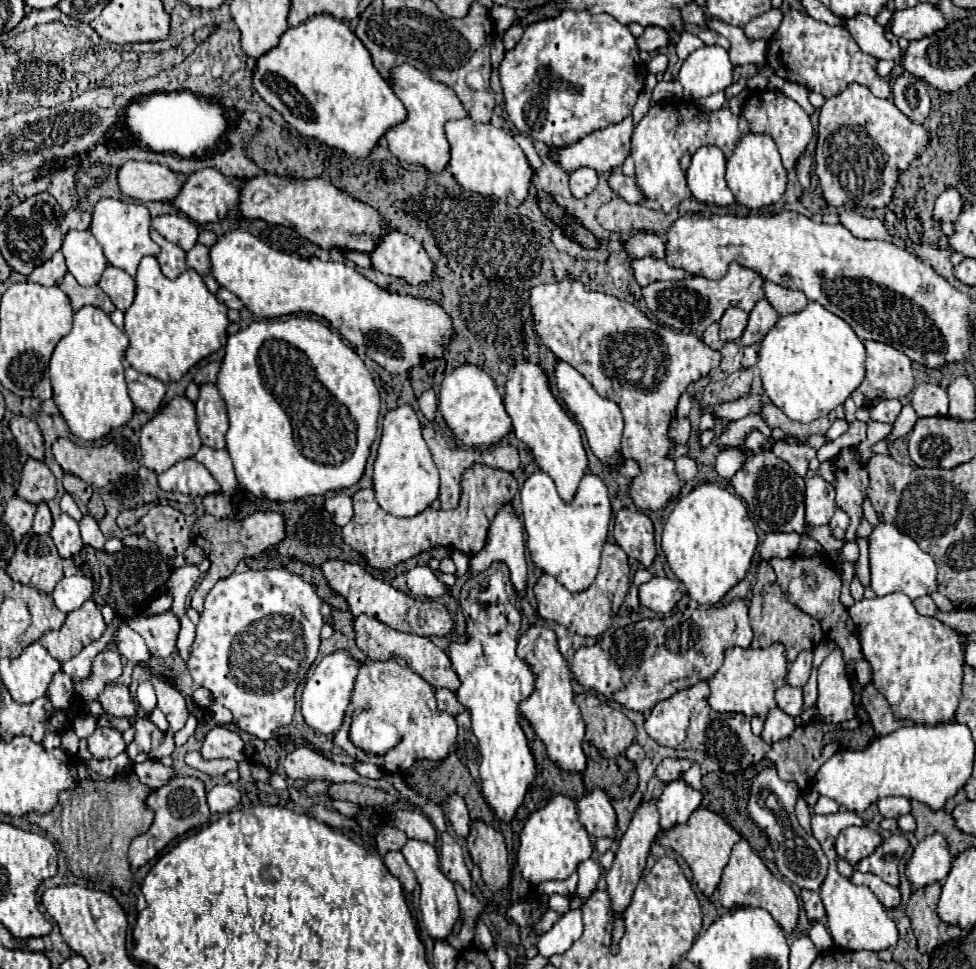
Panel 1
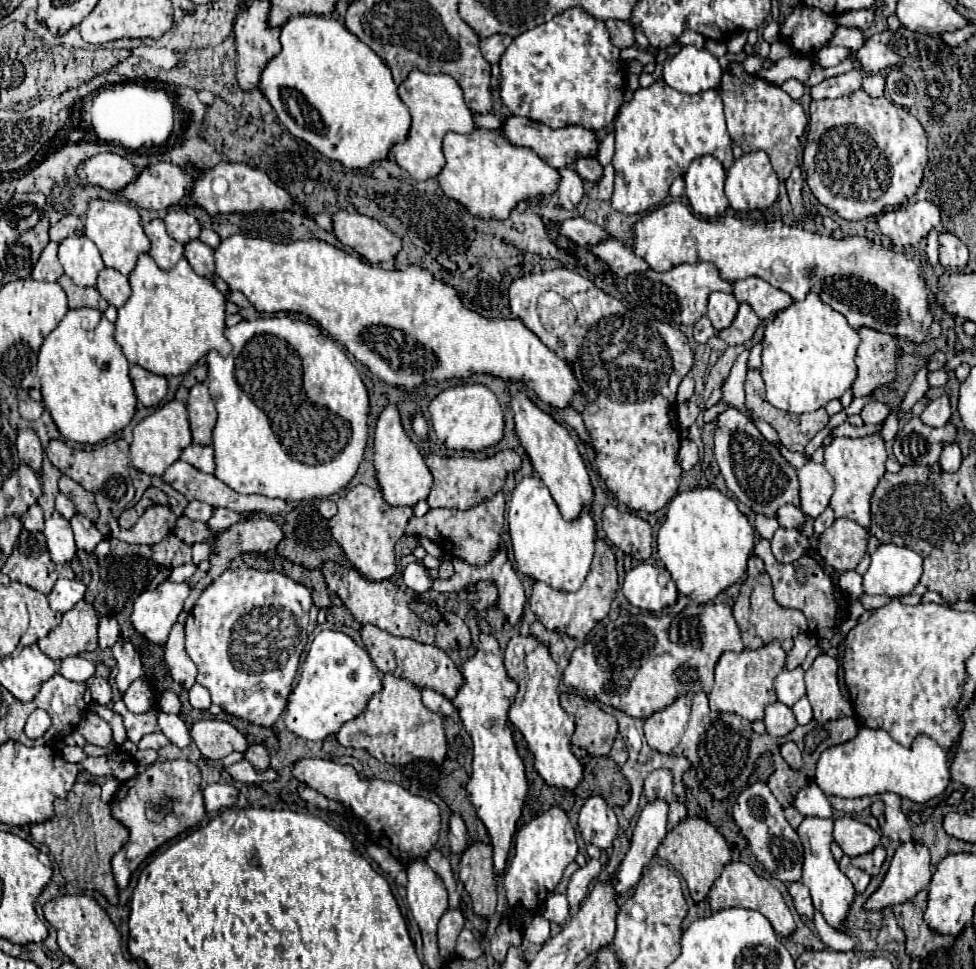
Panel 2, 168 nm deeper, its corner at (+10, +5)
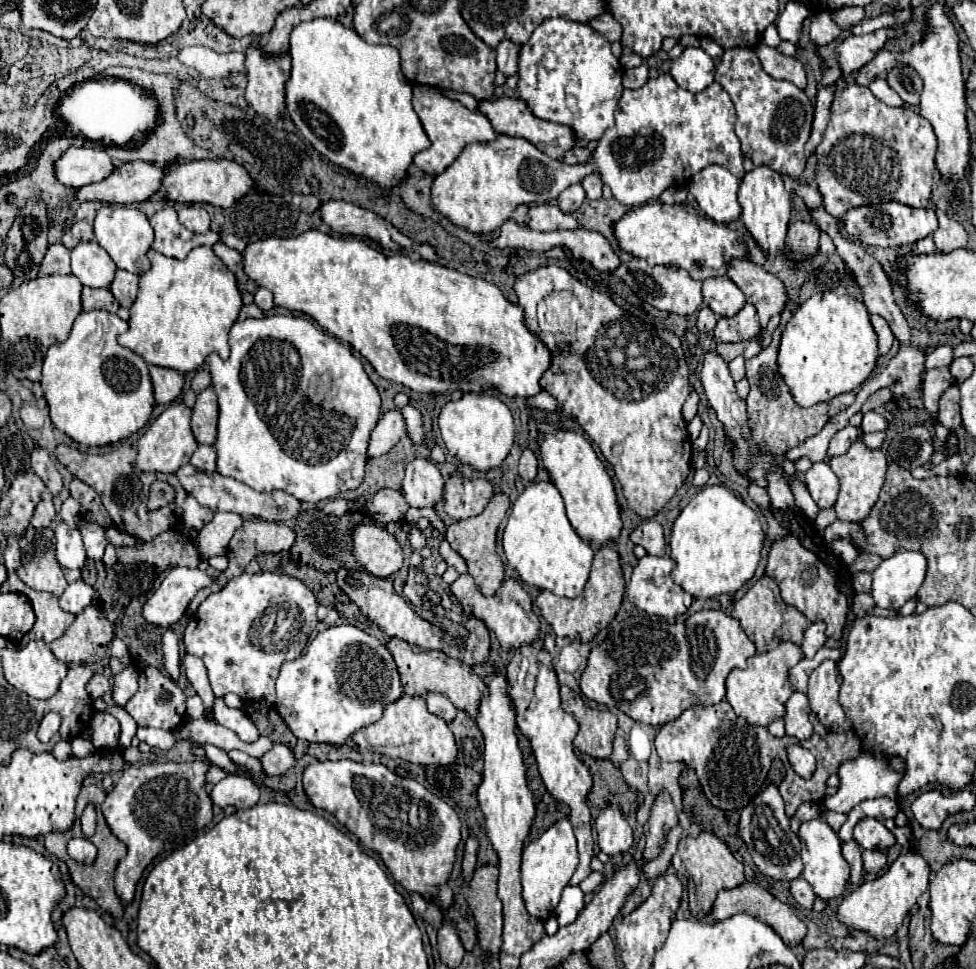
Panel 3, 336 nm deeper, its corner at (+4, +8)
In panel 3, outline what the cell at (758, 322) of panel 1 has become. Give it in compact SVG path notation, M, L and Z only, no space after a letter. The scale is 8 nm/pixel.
M746 303L742 311L738 311L734 317L720 317L714 327L714 339L718 343L738 343L748 341L760 331L758 315L752 303Z

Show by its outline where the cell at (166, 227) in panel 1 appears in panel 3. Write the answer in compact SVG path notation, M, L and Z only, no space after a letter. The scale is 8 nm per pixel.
M201 204L185 205L178 211L180 223L192 233L206 233L210 229L210 217Z

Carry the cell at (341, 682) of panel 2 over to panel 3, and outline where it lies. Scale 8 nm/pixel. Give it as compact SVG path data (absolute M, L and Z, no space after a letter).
M356 625L320 631L306 653L282 663L276 679L276 711L298 739L314 743L342 745L358 729L376 723L384 707L400 697L400 673L386 643Z

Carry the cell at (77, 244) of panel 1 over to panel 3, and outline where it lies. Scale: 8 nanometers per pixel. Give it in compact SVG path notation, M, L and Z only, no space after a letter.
M96 241L80 243L72 249L72 273L86 287L108 289L116 269L116 263Z

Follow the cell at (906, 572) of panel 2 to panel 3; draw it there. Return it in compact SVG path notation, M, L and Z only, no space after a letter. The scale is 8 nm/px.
M898 551L872 571L872 597L880 609L900 609L916 597L926 573L926 557L920 551Z

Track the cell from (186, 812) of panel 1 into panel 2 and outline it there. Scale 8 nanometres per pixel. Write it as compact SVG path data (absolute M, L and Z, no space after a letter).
M166 760L148 766L142 774L136 774L134 778L120 784L120 790L112 802L112 816L130 828L130 842L112 860L112 872L118 888L126 888L130 874L150 852L202 822L206 810L202 802L200 782L202 776L196 764L188 760Z

